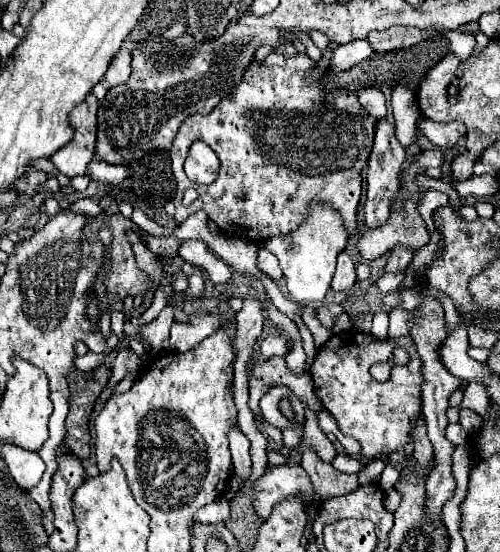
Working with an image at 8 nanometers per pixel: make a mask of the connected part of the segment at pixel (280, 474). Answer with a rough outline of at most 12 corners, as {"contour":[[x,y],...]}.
{"contour":[[273,466],[255,482],[253,506],[263,520],[279,502],[315,500],[301,466]]}

